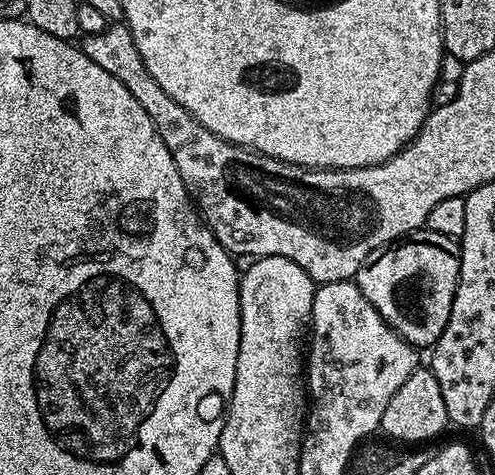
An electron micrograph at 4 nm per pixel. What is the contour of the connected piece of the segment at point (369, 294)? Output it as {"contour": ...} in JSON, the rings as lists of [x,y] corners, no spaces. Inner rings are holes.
{"contour":[[[427,229],[412,231],[391,245],[372,251],[354,276],[356,288],[411,347],[431,349],[450,321],[460,280],[460,245]]]}

